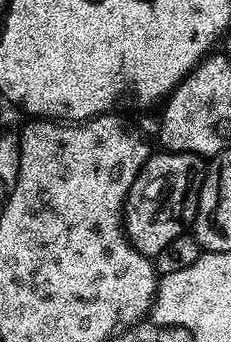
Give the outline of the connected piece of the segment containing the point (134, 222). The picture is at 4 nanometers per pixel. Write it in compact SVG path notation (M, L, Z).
M157 151L145 160L125 200L125 233L144 257L157 258L171 239L179 239L192 226L206 168L196 153Z

